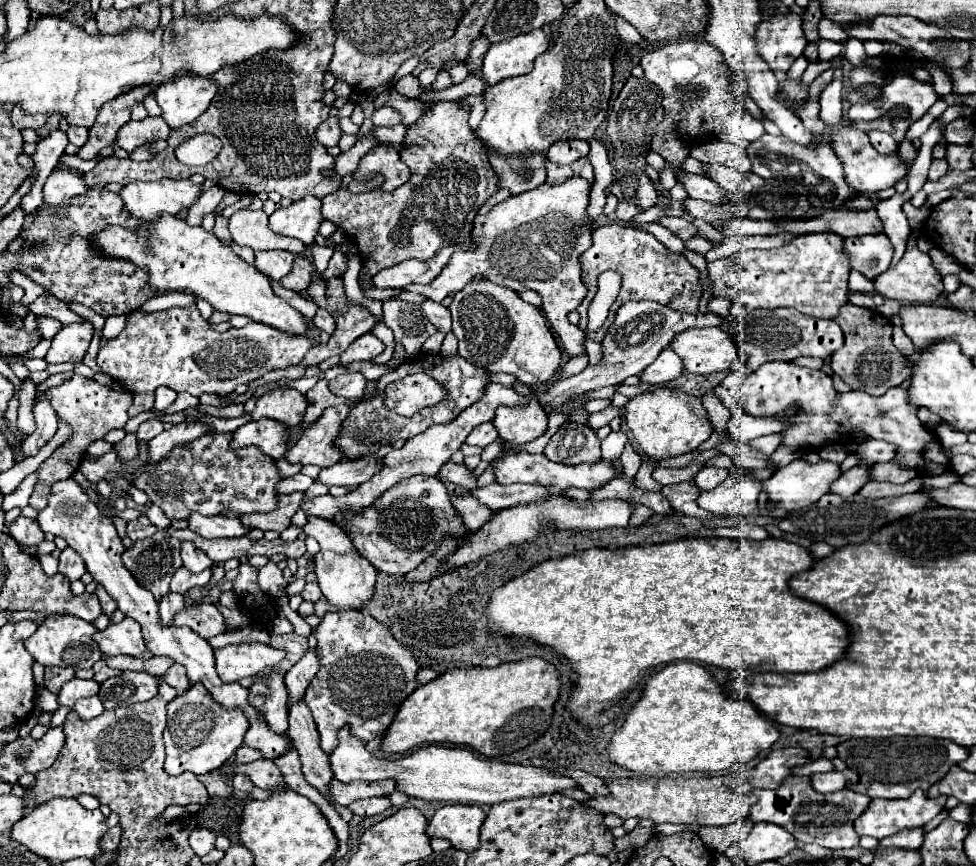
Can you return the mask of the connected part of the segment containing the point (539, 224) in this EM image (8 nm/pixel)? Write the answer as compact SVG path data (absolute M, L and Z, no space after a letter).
M571 177L561 185L539 185L533 191L513 195L495 205L489 213L475 217L473 247L457 251L449 265L429 285L407 285L401 291L413 291L433 301L443 301L449 293L461 291L471 277L481 275L489 281L509 287L517 293L533 289L543 297L543 313L551 329L559 335L569 357L585 355L585 333L567 321L567 313L577 309L587 289L581 283L579 255L591 245L591 219L585 209L589 205L589 183Z

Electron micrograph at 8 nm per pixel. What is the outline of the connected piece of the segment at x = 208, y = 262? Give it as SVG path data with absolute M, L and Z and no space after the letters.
M169 213L161 215L157 221L145 221L137 229L125 229L119 225L105 227L97 235L89 237L89 243L101 257L131 261L135 267L147 269L147 285L153 291L187 289L209 301L215 311L247 315L253 321L297 335L307 333L309 329L305 317L273 293L269 279L263 273L237 257L231 247L221 243L213 233L207 233L203 227L189 227L185 221L169 217Z

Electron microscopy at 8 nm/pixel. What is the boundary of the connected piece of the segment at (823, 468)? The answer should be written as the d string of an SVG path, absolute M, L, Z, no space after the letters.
M795 459L793 463L789 463L787 467L777 469L769 479L761 481L761 489L767 495L769 503L775 509L785 509L785 511L799 511L809 507L811 503L815 503L817 499L821 499L827 491L829 491L829 483L835 481L841 475L839 465L831 463L831 461L819 461L817 465L809 465L801 459Z

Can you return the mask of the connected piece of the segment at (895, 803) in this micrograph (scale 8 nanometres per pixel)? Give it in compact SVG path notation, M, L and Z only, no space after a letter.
M915 791L907 799L889 799L889 801L887 799L871 799L865 813L861 817L857 817L855 831L859 835L883 839L883 837L895 835L897 831L903 831L903 829L917 829L917 827L923 827L925 823L929 823L933 817L937 817L945 809L945 801L947 801L947 797L929 799L927 795L923 795L923 791Z

